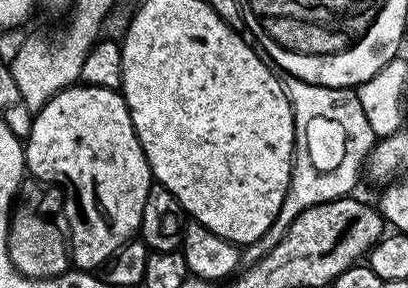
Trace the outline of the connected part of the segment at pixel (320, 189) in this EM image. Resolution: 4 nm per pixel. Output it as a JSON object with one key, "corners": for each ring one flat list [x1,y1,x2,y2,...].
{"corners":[[245,30,243,37,247,45,267,64,267,68,275,71,277,79,285,87,285,94,293,109,293,137,295,149,293,152,293,175,287,188,287,196,283,196,283,208,279,208,279,216,259,236,259,240,250,242,244,247,243,258,246,263,258,262,287,232,287,228,307,208,315,204,330,202,354,193,357,177,362,177,369,153,373,151,375,139,371,132,371,124,367,124,367,116,363,113,363,104,359,104,356,93,352,89,316,86,310,82,299,80,287,72,287,68,277,68,271,52,259,41,255,32]]}

